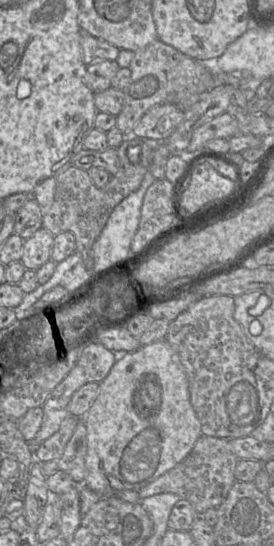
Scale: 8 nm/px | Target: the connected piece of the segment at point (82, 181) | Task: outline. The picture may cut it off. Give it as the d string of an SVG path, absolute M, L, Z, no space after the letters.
M70 166L56 176L54 199L49 209L43 209L43 228L56 236L62 232L72 232L75 236L76 251L83 258L85 267L92 270L94 259L92 246L102 232L114 208L129 194L136 191L148 172L147 168L126 168L123 174L111 176L105 187L96 187L89 172Z

